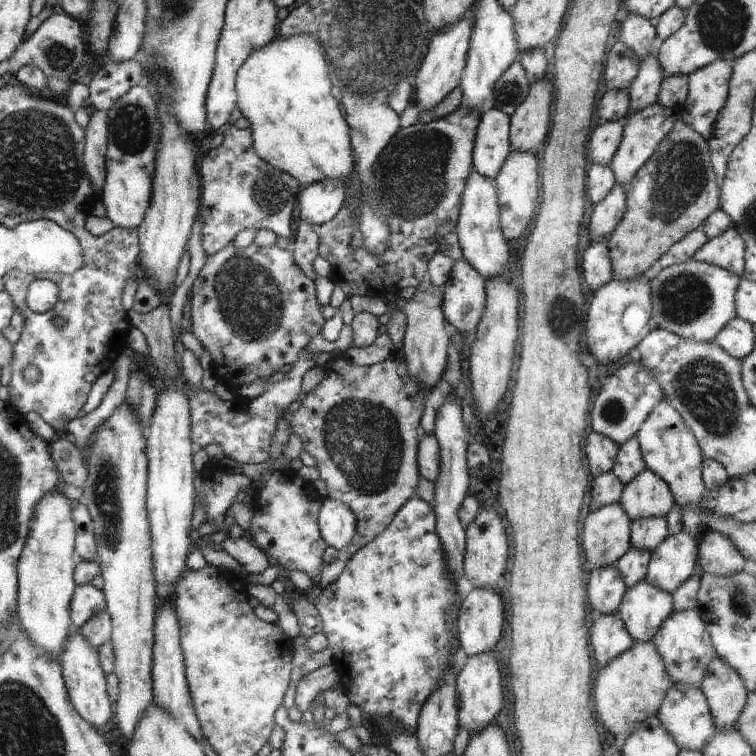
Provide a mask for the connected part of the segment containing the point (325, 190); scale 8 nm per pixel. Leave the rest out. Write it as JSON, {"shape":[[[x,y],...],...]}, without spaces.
{"shape":[[[322,180],[303,186],[297,195],[300,221],[310,226],[320,226],[334,219],[344,205],[346,186],[340,180]]]}

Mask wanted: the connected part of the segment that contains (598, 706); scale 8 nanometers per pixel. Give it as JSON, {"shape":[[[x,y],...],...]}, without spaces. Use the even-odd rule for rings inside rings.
{"shape":[[[650,640],[634,642],[630,650],[622,652],[606,666],[598,665],[596,671],[598,675],[593,681],[594,711],[602,726],[608,730],[610,736],[607,739],[610,740],[618,734],[634,732],[636,726],[640,726],[648,718],[657,716],[666,690],[674,685],[672,678],[666,672],[660,652]]]}

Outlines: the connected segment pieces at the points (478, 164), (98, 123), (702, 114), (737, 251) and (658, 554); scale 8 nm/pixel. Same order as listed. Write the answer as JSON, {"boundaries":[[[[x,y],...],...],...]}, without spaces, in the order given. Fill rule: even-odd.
{"boundaries":[[[[491,107],[480,116],[472,168],[484,178],[494,181],[511,152],[510,120],[511,116]]],[[[90,109],[90,112],[90,122],[85,128],[84,153],[81,162],[84,164],[84,172],[88,174],[88,180],[98,201],[106,178],[107,112],[93,109]]],[[[716,60],[708,64],[705,68],[696,70],[693,74],[688,75],[688,95],[684,104],[676,109],[680,118],[694,130],[698,132],[707,143],[712,136],[712,128],[716,124],[720,110],[724,108],[729,92],[729,81],[731,78],[731,66],[724,60]]],[[[730,226],[724,234],[717,238],[709,239],[691,260],[704,262],[710,265],[720,266],[729,272],[741,276],[744,272],[745,245],[740,232],[736,232],[734,226]]],[[[688,530],[669,534],[651,553],[645,580],[660,586],[668,594],[676,592],[676,588],[697,571],[698,544]]]]}

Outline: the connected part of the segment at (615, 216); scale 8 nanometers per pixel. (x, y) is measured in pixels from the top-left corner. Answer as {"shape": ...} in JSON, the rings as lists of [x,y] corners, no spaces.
{"shape":[[[616,182],[614,188],[608,192],[608,196],[602,202],[594,204],[589,226],[591,240],[609,238],[612,230],[618,226],[620,218],[626,212],[625,189]]]}

